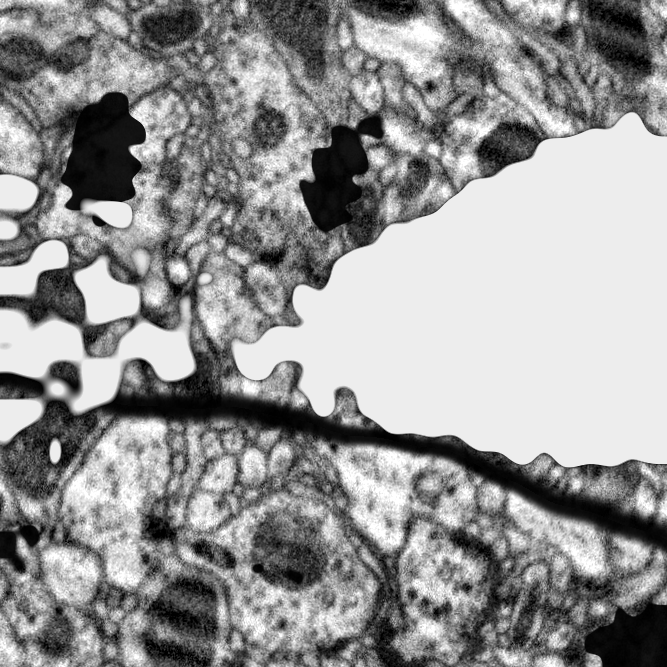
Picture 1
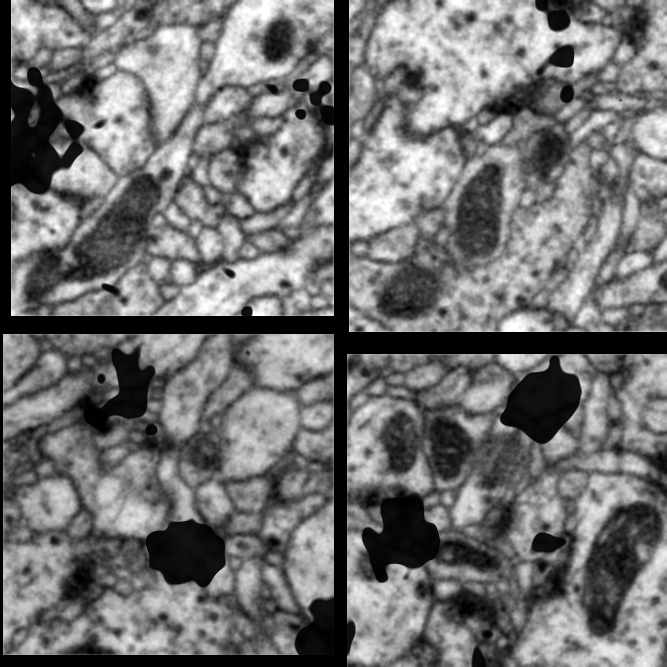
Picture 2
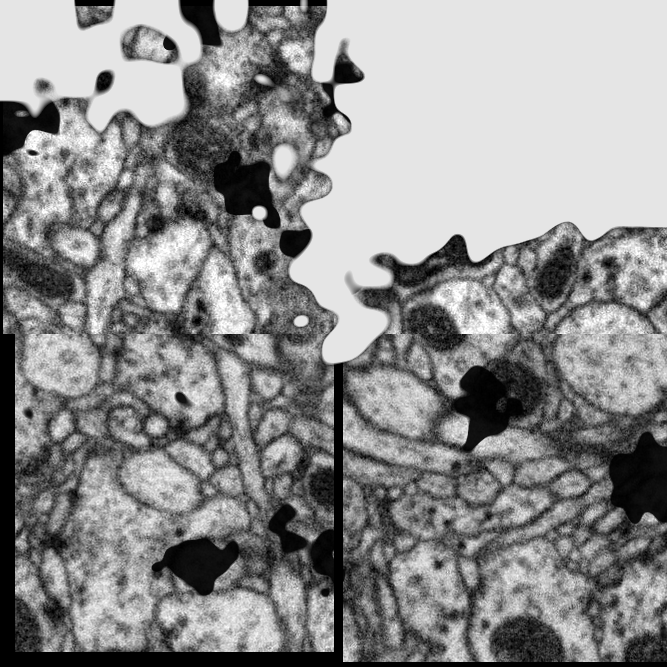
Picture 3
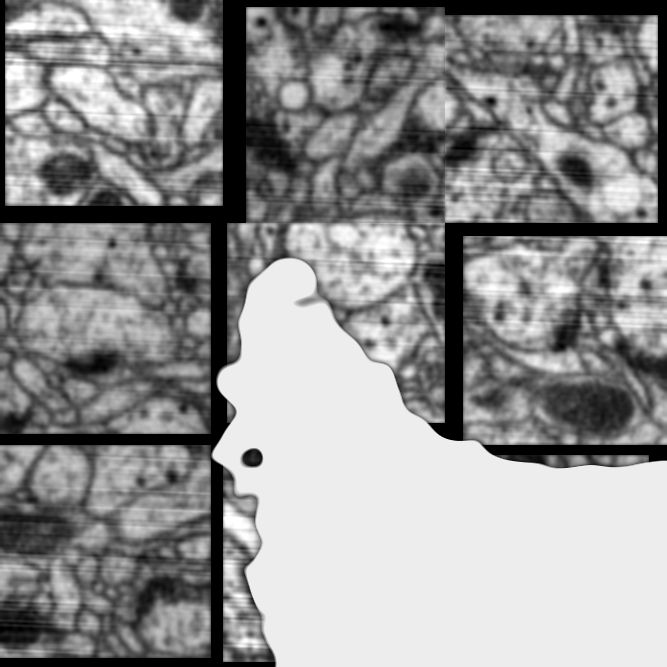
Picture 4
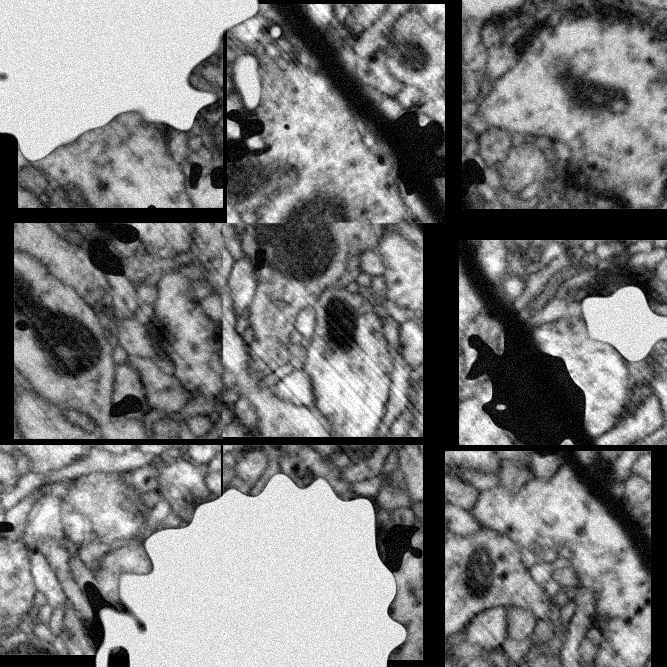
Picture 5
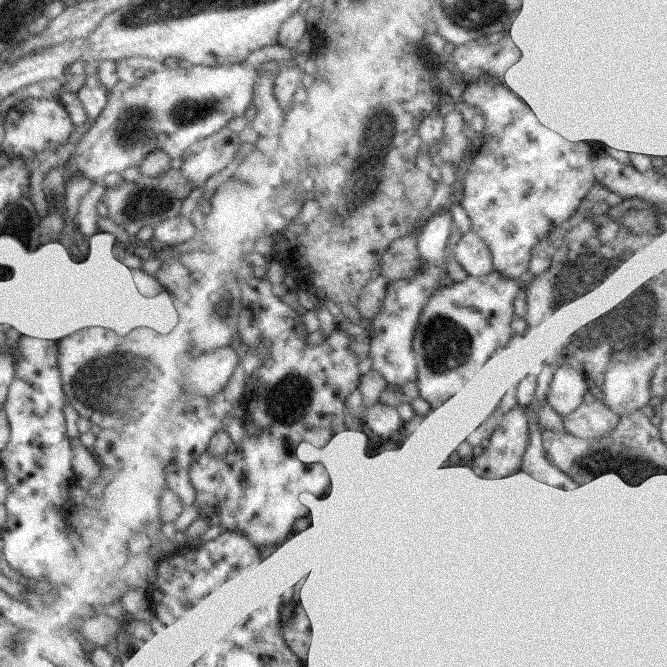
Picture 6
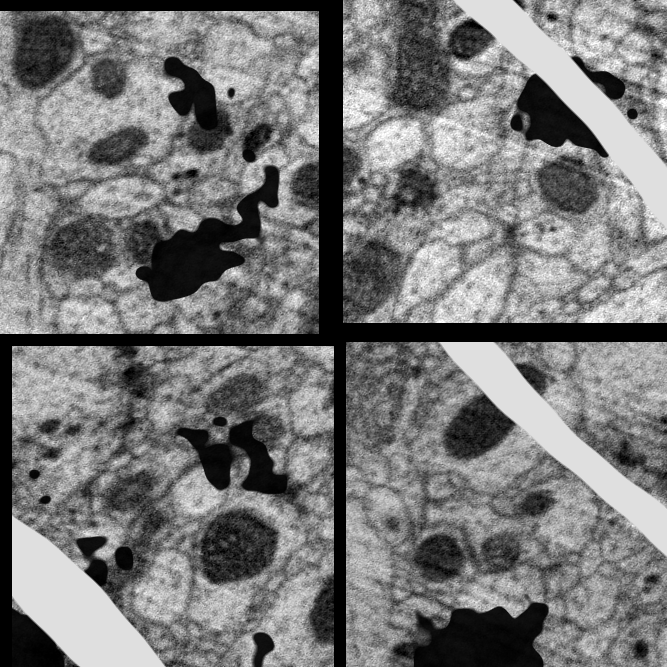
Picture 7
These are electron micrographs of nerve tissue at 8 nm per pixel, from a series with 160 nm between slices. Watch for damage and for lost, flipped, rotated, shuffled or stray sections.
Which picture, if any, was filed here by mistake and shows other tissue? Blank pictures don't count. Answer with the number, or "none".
7

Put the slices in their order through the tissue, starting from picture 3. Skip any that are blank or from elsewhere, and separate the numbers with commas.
3, 4, 2, 5, 6, 1

